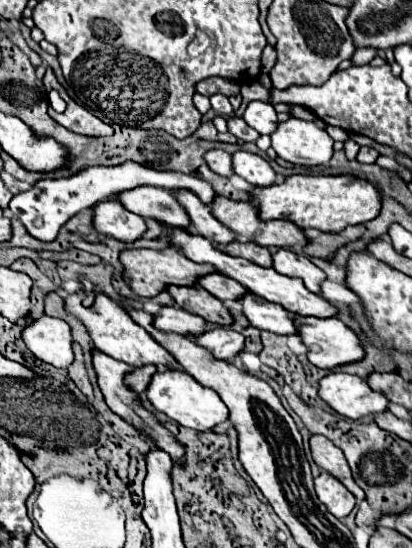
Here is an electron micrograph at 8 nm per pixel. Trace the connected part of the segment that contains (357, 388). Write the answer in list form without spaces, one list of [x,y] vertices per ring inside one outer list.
[[[330,372],[320,380],[320,398],[350,420],[386,412],[390,404],[390,400],[382,392],[374,392],[364,378],[342,372]]]

